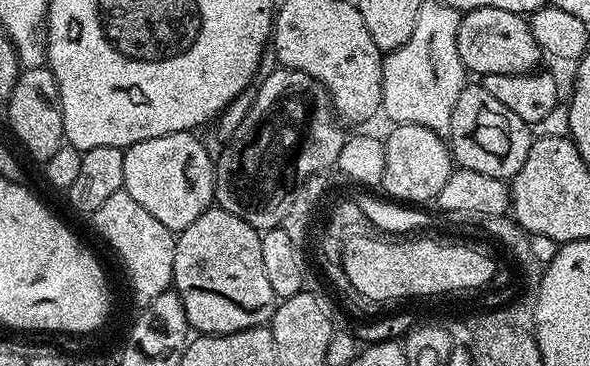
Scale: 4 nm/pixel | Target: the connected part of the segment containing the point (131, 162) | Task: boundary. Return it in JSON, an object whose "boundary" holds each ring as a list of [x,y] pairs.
{"boundary":[[[193,132],[163,134],[159,138],[147,138],[124,149],[124,191],[147,210],[157,221],[163,222],[173,233],[183,231],[199,214],[206,212],[214,203],[214,157],[209,156],[201,140]]]}

